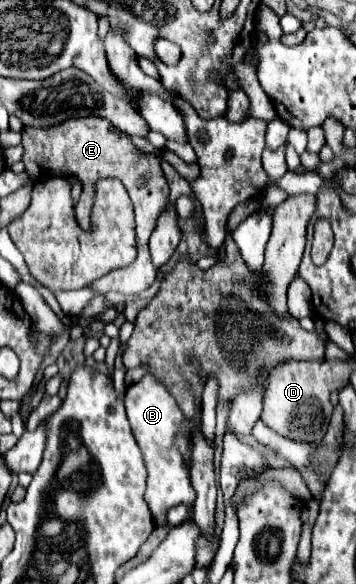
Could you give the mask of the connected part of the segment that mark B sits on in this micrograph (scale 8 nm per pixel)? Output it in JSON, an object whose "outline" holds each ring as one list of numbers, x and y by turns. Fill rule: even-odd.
{"outline":[[143,376,137,384,131,384,125,394,125,408,127,418,133,428,133,436,143,452,145,466,149,472,147,478,147,492,145,500,151,510,155,526,169,526,167,524,167,510,177,504,193,504,195,490,191,488,187,468,183,464,183,456,175,452,175,428,179,428,179,420,183,420,183,414,179,412,179,406,175,404,175,398,151,380,151,376]]}

